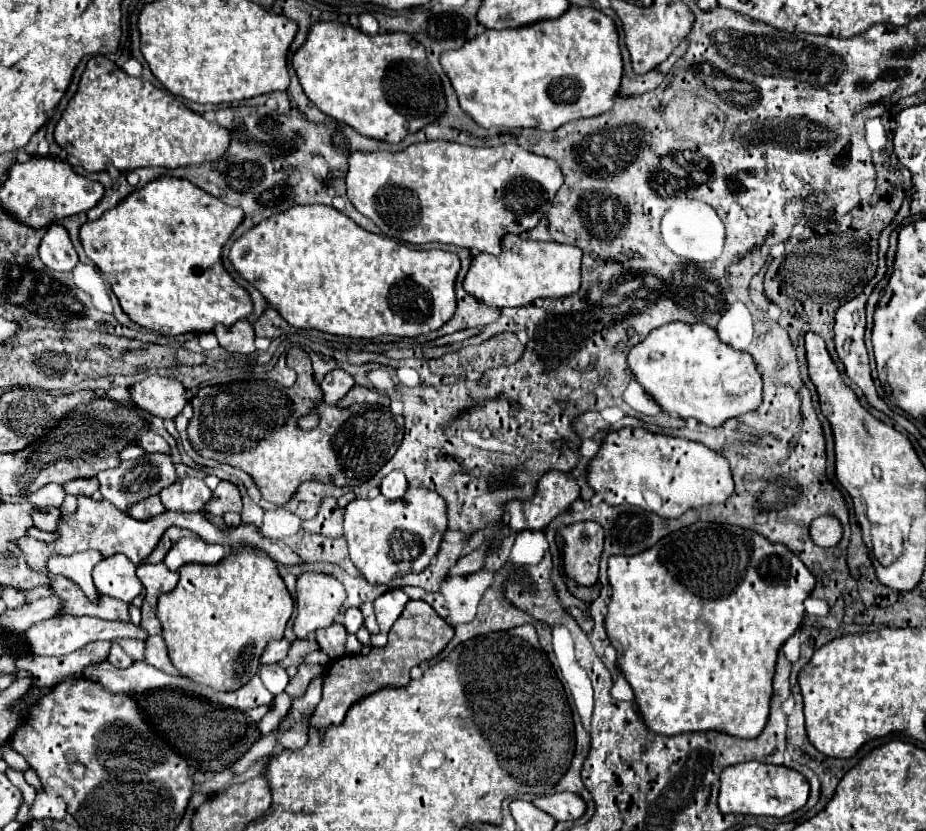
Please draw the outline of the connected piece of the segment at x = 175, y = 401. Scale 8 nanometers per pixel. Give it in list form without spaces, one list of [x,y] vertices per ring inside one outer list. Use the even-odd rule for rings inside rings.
[[[148,376],[132,386],[132,402],[162,420],[176,418],[186,406],[186,388],[182,382],[164,376]]]

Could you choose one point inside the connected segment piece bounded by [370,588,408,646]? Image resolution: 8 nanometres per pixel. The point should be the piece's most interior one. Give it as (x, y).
(389, 606)

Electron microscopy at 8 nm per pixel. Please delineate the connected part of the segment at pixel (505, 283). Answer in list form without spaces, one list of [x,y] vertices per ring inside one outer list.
[[[506,236],[502,242],[502,254],[478,254],[470,264],[464,278],[464,290],[474,294],[488,306],[526,306],[538,298],[562,298],[578,292],[580,288],[580,260],[582,250],[578,246],[558,242],[534,242],[530,238],[520,240]]]

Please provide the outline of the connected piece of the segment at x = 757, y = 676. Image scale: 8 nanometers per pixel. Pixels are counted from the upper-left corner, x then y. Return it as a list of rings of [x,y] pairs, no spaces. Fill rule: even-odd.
[[[696,522],[692,526],[686,526],[678,532],[668,534],[664,540],[656,542],[650,550],[644,550],[642,554],[636,554],[632,558],[610,556],[608,580],[612,586],[612,598],[610,598],[608,614],[606,614],[606,632],[608,632],[612,646],[618,652],[618,666],[624,678],[628,680],[628,684],[634,688],[636,704],[648,728],[658,734],[666,734],[666,736],[676,736],[682,732],[696,732],[696,730],[718,730],[718,732],[726,732],[736,738],[746,738],[746,740],[756,738],[764,730],[768,714],[770,714],[776,656],[782,644],[800,628],[804,620],[804,600],[810,596],[810,592],[816,586],[816,578],[798,560],[798,556],[792,554],[784,544],[774,544],[754,530],[746,530],[740,526],[728,526],[728,524],[716,524],[716,522]]]

